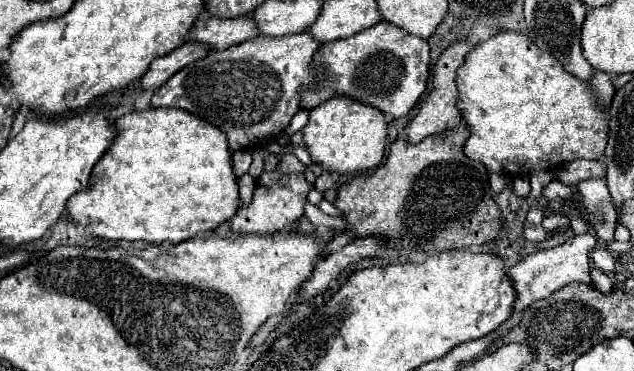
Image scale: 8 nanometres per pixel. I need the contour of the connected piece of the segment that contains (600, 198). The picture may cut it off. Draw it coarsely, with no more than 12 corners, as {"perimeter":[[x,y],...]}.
{"perimeter":[[606,180],[578,184],[580,212],[600,240],[614,240],[616,210]]}

